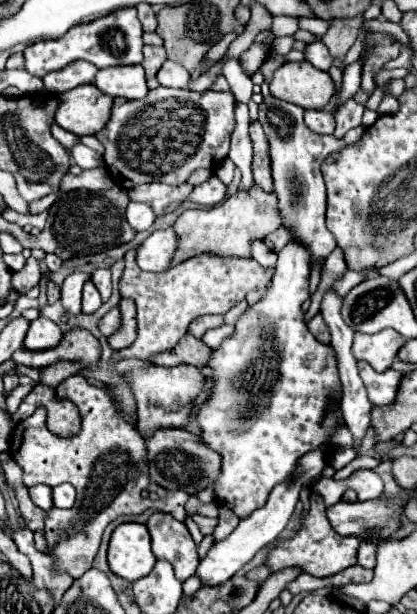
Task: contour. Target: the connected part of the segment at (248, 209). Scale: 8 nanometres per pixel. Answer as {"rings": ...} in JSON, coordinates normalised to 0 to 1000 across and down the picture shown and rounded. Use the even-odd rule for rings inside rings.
{"rings":[[[621,301],[602,308],[573,308],[564,318],[544,321],[516,337],[501,340],[453,340],[429,350],[415,373],[429,383],[429,402],[420,412],[420,432],[482,415],[492,409],[516,415],[559,415],[559,419],[602,419],[597,393],[607,386],[635,386],[640,379],[669,373],[679,363],[669,347],[669,331],[659,314],[631,314]]]}

